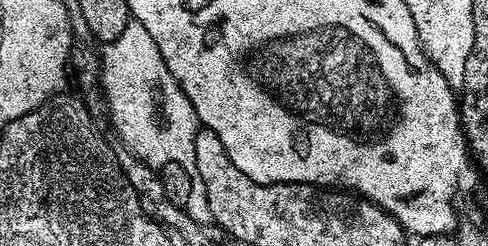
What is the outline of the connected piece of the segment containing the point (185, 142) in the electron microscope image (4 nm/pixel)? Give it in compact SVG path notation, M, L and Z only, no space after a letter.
M134 18L128 20L125 30L121 30L121 38L106 45L101 52L102 90L107 100L107 112L115 132L119 135L118 143L127 148L141 162L156 170L164 168L169 162L177 162L189 178L195 176L195 222L207 226L212 223L211 211L207 209L205 186L201 182L201 174L197 174L197 158L193 158L193 142L200 130L200 122L189 98L181 90L181 86L169 74L169 66L165 66L165 58L161 58L161 50L157 50L157 42L153 42L149 30L141 26Z

